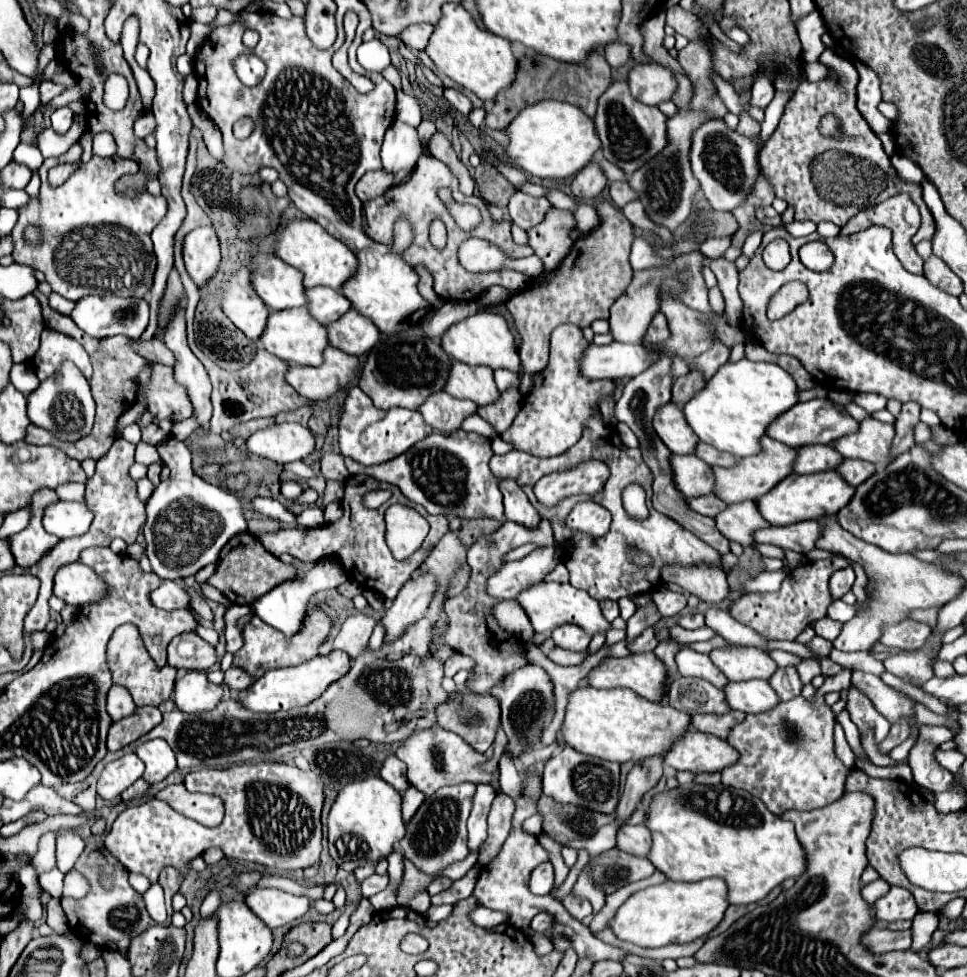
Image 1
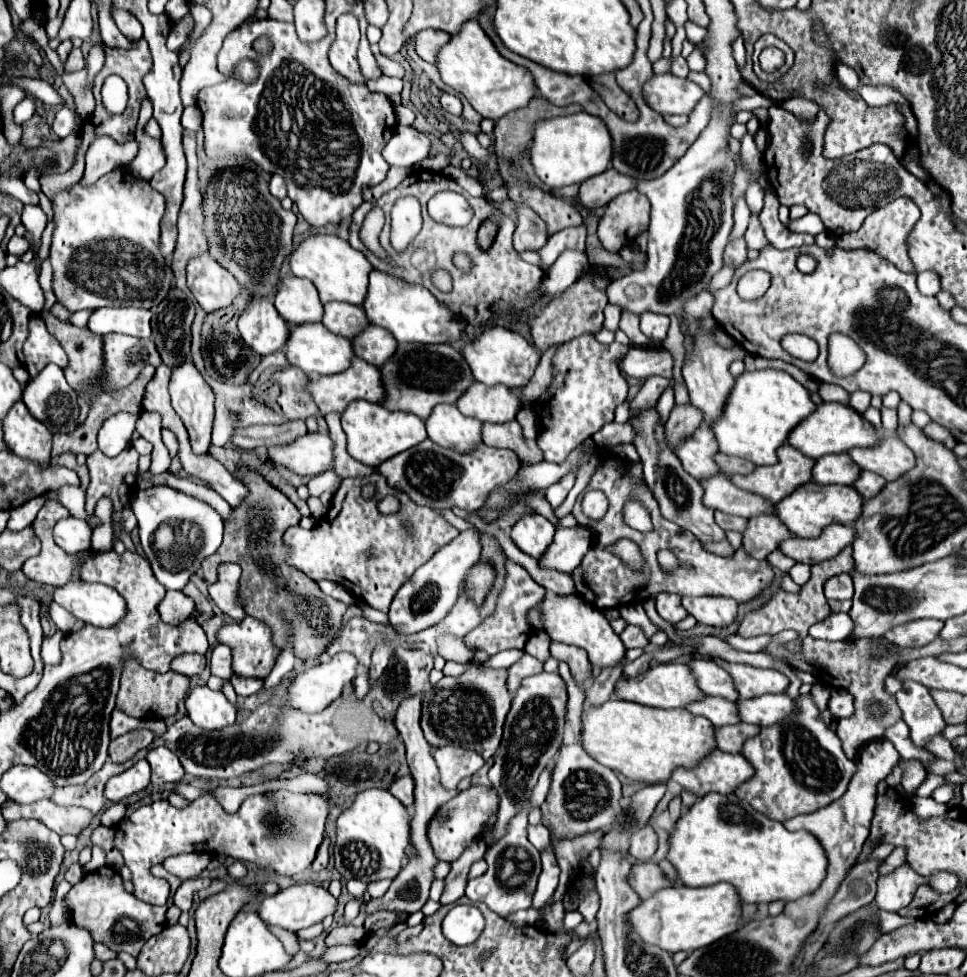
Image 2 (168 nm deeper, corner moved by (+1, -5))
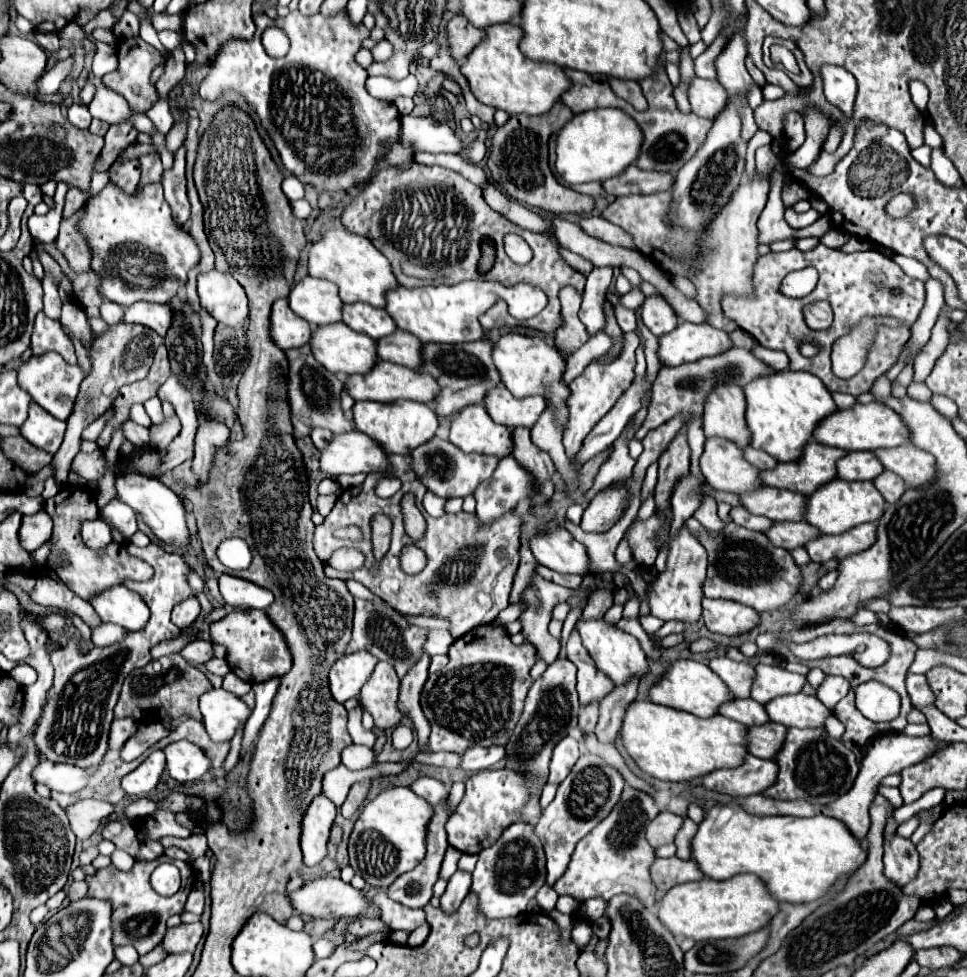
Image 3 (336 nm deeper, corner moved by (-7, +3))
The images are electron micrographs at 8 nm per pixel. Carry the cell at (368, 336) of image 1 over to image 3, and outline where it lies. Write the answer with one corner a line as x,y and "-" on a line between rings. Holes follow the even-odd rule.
396,330
394,336
386,336
386,340
378,342
380,360
388,360
412,370
418,370
422,360
422,342
410,332

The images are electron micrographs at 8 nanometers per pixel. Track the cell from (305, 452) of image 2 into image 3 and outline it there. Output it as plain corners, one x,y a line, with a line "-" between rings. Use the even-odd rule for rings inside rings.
354,430
346,436
334,436
330,446
322,450
320,468
330,476
340,474
392,474
388,464
388,454
382,444
368,438
366,434

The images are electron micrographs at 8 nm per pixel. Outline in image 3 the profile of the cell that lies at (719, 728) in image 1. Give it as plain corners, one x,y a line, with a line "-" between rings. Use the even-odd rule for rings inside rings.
770,722
764,726
748,728
748,750
752,756
774,760
786,740
786,726

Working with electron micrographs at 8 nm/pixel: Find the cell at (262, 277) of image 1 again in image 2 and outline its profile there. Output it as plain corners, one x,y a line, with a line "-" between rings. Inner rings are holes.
292,274
280,278
274,306
290,326
322,320
322,302
314,284
306,278
296,278

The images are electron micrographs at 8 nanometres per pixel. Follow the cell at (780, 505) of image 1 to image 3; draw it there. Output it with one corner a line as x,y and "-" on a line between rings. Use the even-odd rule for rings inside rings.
832,480
830,484
824,484
808,498
806,516
804,520
812,526
816,526
822,534
842,534
852,530
858,524
876,522
884,514
886,500
876,490
872,482
846,482
846,480

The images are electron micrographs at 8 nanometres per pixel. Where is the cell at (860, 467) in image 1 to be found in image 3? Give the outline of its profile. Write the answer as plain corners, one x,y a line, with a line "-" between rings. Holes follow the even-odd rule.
884,470
882,472
882,476
878,476
878,480
874,480
874,484
876,484
876,488
878,488
878,492
884,496
884,500
888,502
888,504
894,504
894,502
898,502
900,500
900,496
906,492
906,482
900,478
900,476
896,476
894,472
890,472
890,470

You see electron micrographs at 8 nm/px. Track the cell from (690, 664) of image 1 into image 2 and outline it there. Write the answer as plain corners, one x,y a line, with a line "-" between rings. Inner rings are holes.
692,656
688,662
688,668
692,670
692,676
704,694
722,696
732,702
738,700
738,692
730,680
730,674
724,668
718,668
714,660

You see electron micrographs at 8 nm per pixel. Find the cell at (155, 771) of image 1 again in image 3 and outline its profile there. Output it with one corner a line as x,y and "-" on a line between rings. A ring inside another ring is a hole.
174,742
164,748
170,776
182,784
194,782
210,770
210,758
192,742

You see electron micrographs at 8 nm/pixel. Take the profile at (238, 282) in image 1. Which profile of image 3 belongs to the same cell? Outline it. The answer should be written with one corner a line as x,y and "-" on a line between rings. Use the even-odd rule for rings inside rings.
276,300
272,306
272,340
278,344
282,350
290,348
300,348
310,342
310,326
306,320
296,316
288,300

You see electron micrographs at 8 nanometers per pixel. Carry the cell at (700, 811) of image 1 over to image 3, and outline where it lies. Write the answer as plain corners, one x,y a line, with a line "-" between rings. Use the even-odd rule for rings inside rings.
716,804
716,806
706,814
704,822
698,826
698,832
696,832
694,840
692,840
692,858
698,862
700,870
702,870
708,878
714,878
714,880
728,880
728,878
732,878
732,876
736,876
736,874
746,874
746,872
750,872
750,874
760,876
760,878
766,882
766,886
770,888
770,894
772,894
774,898
778,898
780,902
792,902
792,904
806,904
806,902
814,902
814,900
818,900
818,898
826,896
826,894
832,890
832,886
834,886
842,876
852,876
852,874
866,862
866,856
868,856
868,852
862,848
860,840
854,838
854,834
848,830
848,826
842,824
840,820
836,820
836,818
830,818
830,816
814,816
814,818
794,818
794,816
768,816
768,818
766,818
766,816
750,816
750,814
744,812
738,804

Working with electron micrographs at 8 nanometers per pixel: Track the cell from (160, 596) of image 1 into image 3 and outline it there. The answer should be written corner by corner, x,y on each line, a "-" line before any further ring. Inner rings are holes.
190,596
190,600
184,600
182,604
178,604
174,610
172,610
172,622
184,630
184,628
190,628
196,618
200,614
200,604
196,600
196,596

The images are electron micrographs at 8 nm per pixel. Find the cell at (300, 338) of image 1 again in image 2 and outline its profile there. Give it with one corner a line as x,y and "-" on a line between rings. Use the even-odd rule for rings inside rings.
306,322
306,324
290,326
290,334
288,334
288,340
286,340
286,346
284,346
284,354
286,354
286,360
292,366
302,368
308,376
338,374
344,368
348,368
350,358
352,358
350,340
346,340
346,338
330,332
320,322

